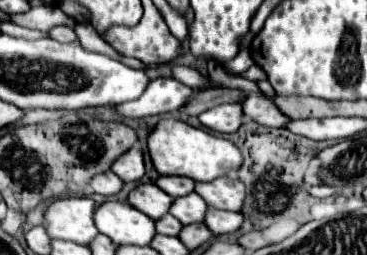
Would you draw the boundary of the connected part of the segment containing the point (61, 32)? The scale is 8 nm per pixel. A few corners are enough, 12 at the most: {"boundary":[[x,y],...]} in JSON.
{"boundary":[[69,27],[51,29],[55,41],[77,41],[75,31]]}

